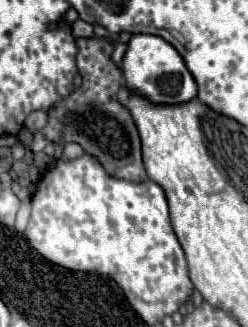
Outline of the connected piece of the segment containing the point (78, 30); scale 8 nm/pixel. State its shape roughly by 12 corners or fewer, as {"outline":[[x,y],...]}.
{"outline":[[81,19],[71,25],[73,35],[93,37],[93,27]]}

